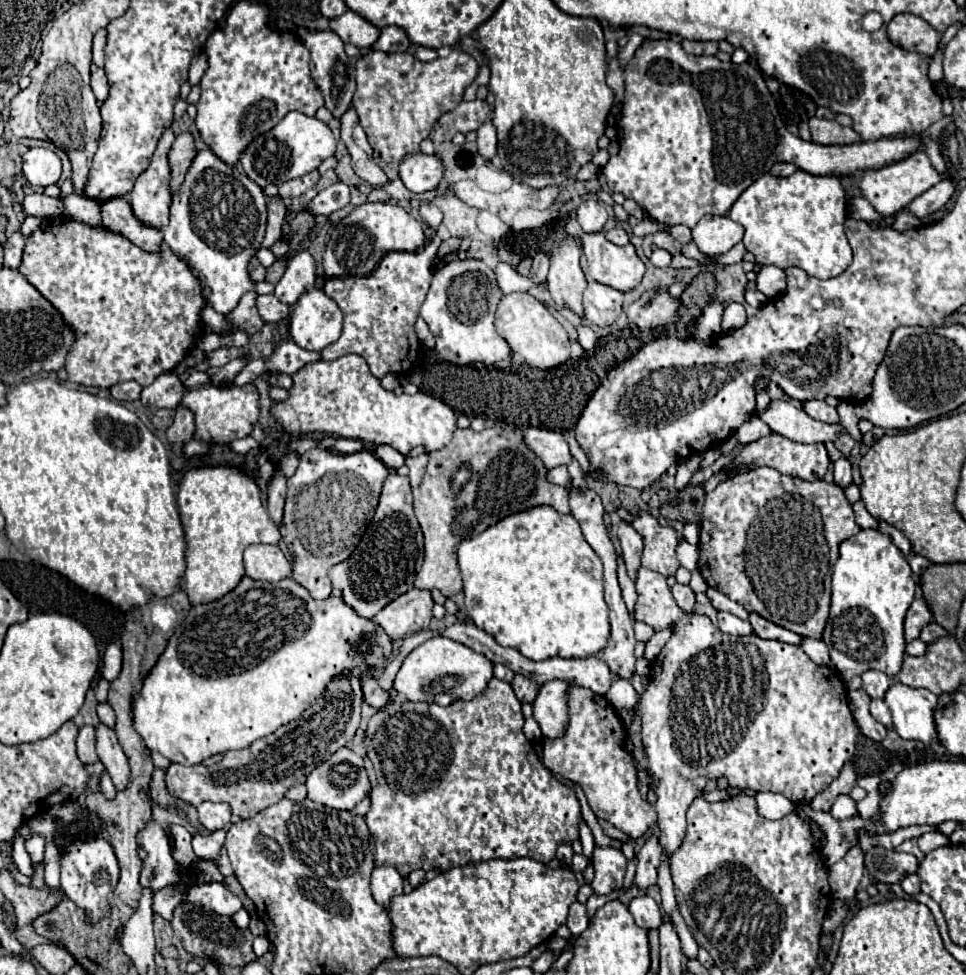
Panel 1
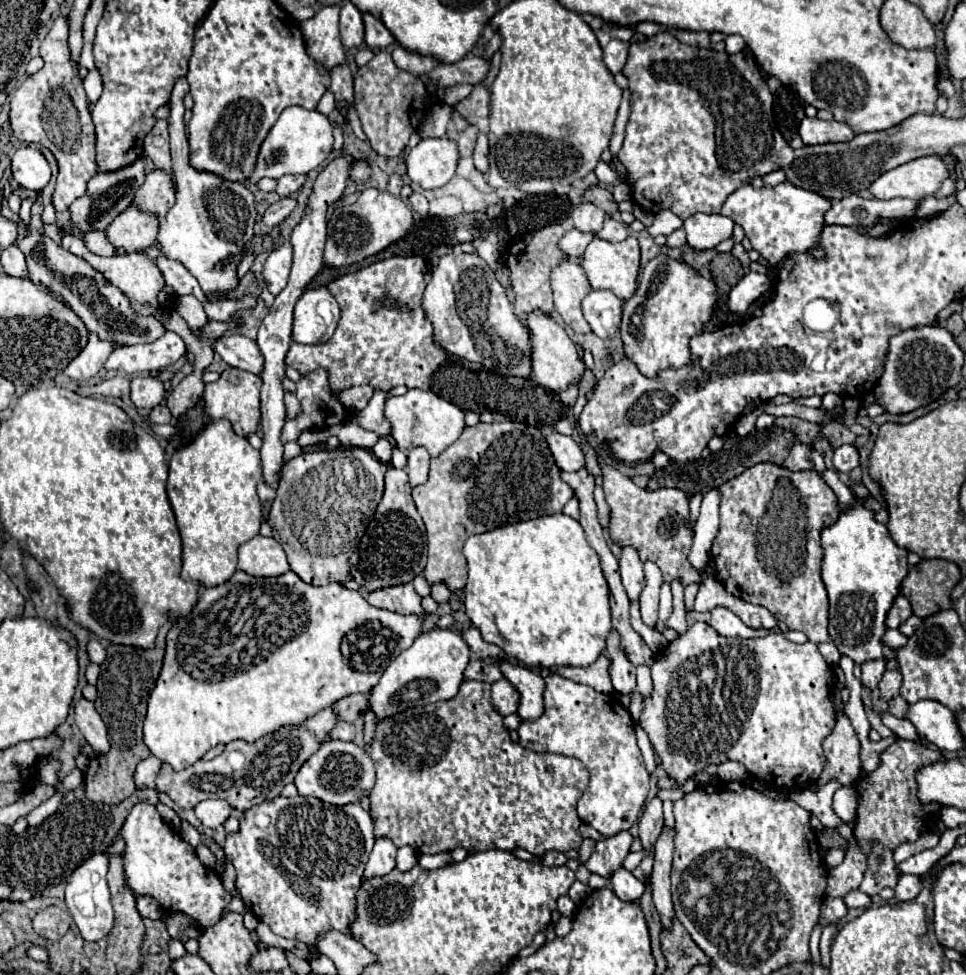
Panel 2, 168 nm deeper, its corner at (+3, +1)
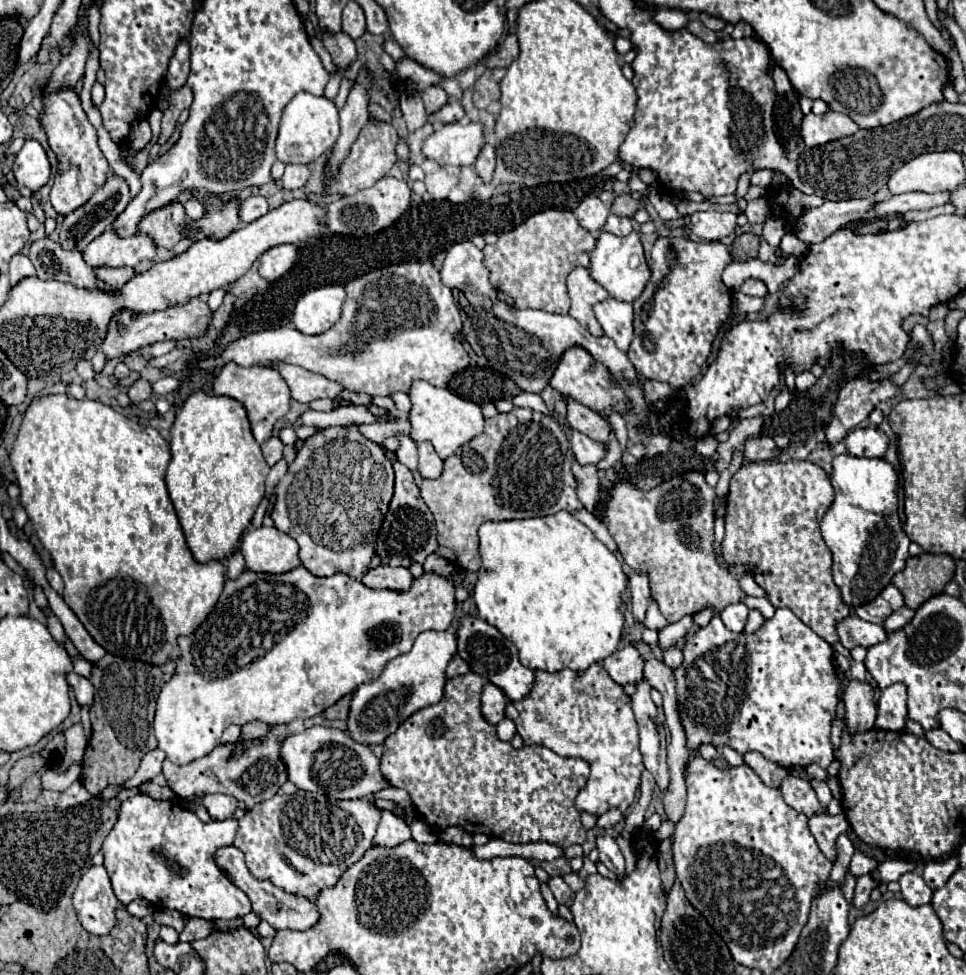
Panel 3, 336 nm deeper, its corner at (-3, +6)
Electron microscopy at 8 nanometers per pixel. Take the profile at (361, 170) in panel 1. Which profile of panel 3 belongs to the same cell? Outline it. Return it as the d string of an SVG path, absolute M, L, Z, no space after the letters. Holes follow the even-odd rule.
M339 32L339 34L323 34L323 44L329 50L335 66L341 68L341 70L345 70L357 58L355 42L345 32Z

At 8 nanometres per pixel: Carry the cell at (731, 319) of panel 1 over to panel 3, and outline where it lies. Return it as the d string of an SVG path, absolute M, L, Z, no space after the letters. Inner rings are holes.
M749 278L749 280L743 282L741 292L747 294L747 296L759 296L759 298L763 298L763 296L767 294L767 286L765 286L765 282L761 282L761 280Z

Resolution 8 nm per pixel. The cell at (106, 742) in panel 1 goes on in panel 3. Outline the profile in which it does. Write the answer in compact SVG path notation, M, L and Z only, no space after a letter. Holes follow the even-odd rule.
M75 672L67 674L67 680L69 680L69 684L71 684L73 692L75 692L75 698L77 698L79 706L91 710L93 708L93 684L87 678L77 676Z

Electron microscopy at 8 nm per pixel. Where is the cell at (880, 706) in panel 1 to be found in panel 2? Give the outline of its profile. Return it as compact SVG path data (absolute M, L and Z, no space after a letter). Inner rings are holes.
M881 715L883 723L893 731L897 733L901 739L909 739L909 741L921 741L915 725L909 721L909 719L897 719L893 715Z

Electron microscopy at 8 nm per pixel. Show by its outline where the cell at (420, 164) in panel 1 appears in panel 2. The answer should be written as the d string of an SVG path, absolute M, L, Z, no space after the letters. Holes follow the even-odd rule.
M427 137L409 151L405 163L411 181L423 189L437 189L455 175L459 151L449 137Z

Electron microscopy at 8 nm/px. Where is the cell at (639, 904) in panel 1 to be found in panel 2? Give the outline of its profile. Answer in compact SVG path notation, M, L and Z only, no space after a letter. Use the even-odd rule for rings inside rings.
M623 867L613 871L609 875L609 881L611 881L611 889L615 891L615 895L621 901L637 901L643 895L643 891L645 891L645 883L635 879L633 873L623 869Z

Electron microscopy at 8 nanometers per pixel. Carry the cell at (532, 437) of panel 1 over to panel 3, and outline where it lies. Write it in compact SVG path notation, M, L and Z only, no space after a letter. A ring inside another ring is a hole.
M571 430L571 436L569 436L569 444L571 444L571 452L573 452L573 458L579 462L579 464L597 464L601 458L605 458L605 446L603 444L597 444L595 440L591 440L589 436L577 432L577 430Z

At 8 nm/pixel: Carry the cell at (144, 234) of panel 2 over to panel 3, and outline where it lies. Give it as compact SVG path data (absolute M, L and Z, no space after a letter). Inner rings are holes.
M107 228L85 248L85 262L93 268L97 266L139 266L141 262L153 260L157 246L147 234L117 236L113 228Z

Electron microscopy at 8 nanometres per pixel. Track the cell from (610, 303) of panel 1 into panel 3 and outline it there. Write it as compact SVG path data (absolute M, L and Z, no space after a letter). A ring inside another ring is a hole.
M607 298L593 306L593 312L605 332L619 350L627 352L633 338L633 306L615 298Z

